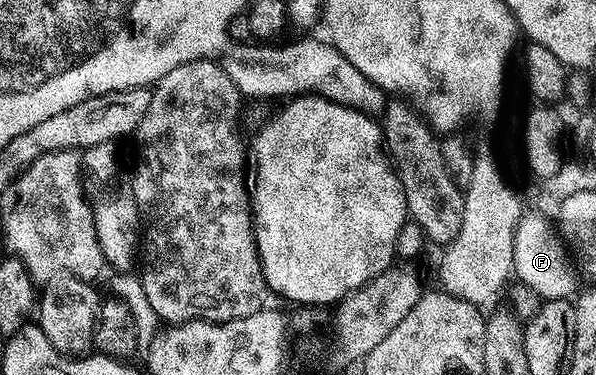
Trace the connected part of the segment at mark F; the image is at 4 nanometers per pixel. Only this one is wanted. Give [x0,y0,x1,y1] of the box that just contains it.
[515,213,578,301]

